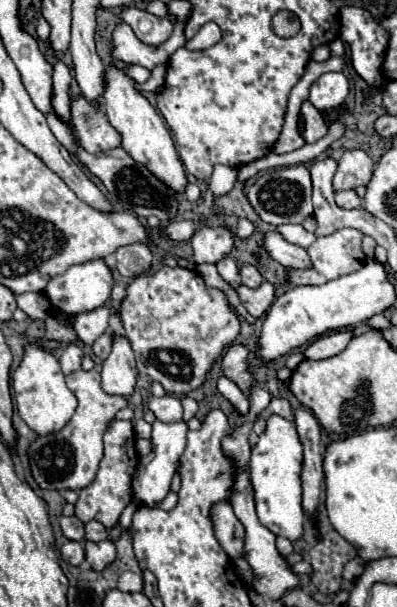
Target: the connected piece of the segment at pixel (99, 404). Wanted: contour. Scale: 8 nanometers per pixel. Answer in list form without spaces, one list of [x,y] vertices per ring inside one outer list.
[[[77,370],[67,378],[69,390],[77,396],[79,406],[69,420],[69,424],[57,434],[39,436],[29,446],[29,462],[35,482],[47,490],[81,490],[89,486],[97,474],[99,462],[103,458],[103,434],[107,432],[113,416],[127,406],[127,400],[121,396],[111,396],[101,390],[101,378],[97,370]]]

